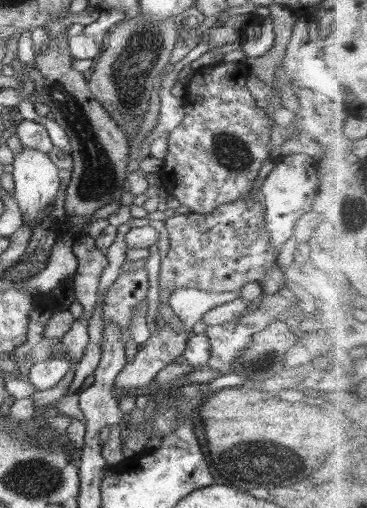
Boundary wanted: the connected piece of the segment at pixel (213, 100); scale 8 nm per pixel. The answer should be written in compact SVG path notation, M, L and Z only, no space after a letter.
M221 62L199 70L201 75L185 88L185 116L178 128L169 133L167 155L156 175L157 187L164 195L177 198L180 204L189 207L191 213L209 214L218 206L247 200L252 195L253 181L261 165L271 159L272 121L263 104L258 103L247 88L246 81L251 73L245 63Z

